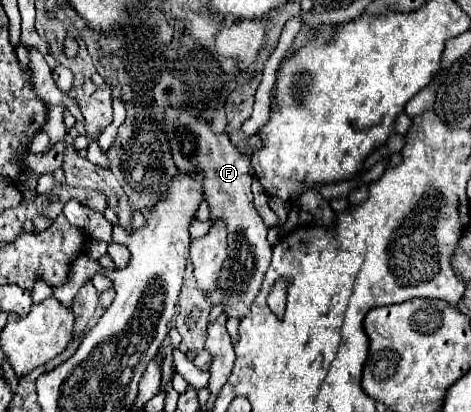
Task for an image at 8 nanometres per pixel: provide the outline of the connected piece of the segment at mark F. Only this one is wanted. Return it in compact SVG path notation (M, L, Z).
M181 107L165 109L163 129L171 145L171 155L179 173L203 175L205 201L209 203L211 217L225 221L229 233L227 235L229 257L221 271L219 287L211 291L207 297L213 303L225 303L227 307L225 313L229 317L243 317L249 311L253 299L257 297L263 277L271 263L271 245L267 243L269 227L263 223L263 219L253 207L251 161L229 141L227 133L215 133L205 119L191 115L187 109Z

